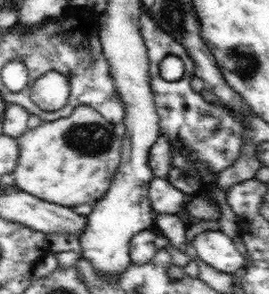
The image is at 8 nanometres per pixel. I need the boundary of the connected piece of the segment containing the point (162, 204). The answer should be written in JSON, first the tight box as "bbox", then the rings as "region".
{"bbox":[148,178,186,217],"region":[[[158,178],[150,181],[148,198],[153,208],[154,217],[158,215],[180,215],[180,211],[186,207],[185,194],[172,186],[167,178]]]}

